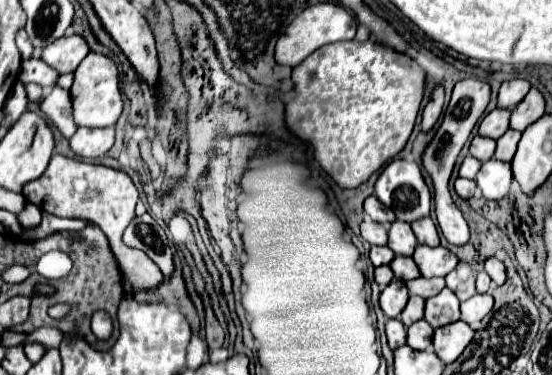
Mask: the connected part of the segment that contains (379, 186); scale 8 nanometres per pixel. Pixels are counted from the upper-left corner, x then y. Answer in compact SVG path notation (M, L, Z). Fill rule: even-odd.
M401 158L389 162L375 182L375 196L403 222L419 220L431 212L431 190L417 162Z

